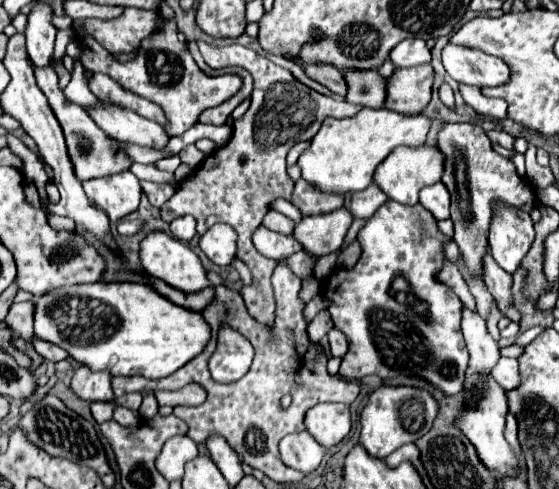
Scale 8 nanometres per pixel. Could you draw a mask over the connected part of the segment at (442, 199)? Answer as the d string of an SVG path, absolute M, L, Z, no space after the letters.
M436 182L420 192L420 204L434 214L434 218L444 220L450 216L450 194L448 188L444 188L442 182Z

